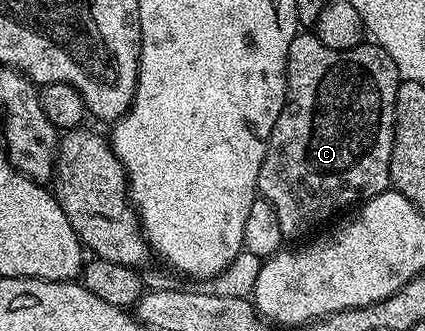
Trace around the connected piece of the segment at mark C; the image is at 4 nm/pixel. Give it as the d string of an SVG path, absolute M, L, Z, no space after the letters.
M314 32L296 33L293 44L289 44L287 53L287 102L273 124L273 132L267 142L265 160L261 164L258 189L261 197L269 200L269 204L273 204L274 210L277 211L277 220L281 224L284 239L299 238L302 234L309 233L318 222L325 221L330 214L335 214L338 210L345 209L346 206L354 207L389 189L391 186L391 153L395 143L395 97L400 81L397 64L393 64L389 52L385 52L379 46L364 44L352 50L325 48L325 44L321 44L321 40Z

